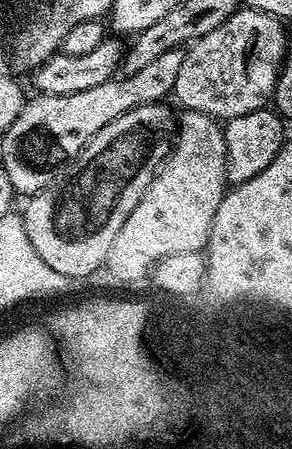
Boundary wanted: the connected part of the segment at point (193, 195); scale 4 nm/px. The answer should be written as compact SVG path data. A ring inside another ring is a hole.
M183 110L177 118L177 137L163 160L162 166L155 172L155 178L149 184L145 196L129 212L129 220L121 224L121 232L113 240L113 248L109 248L109 256L105 263L108 270L119 282L139 282L150 275L155 265L177 252L202 251L207 245L207 237L211 235L213 216L217 216L217 208L221 204L227 182L227 149L223 126L208 114L196 110Z

